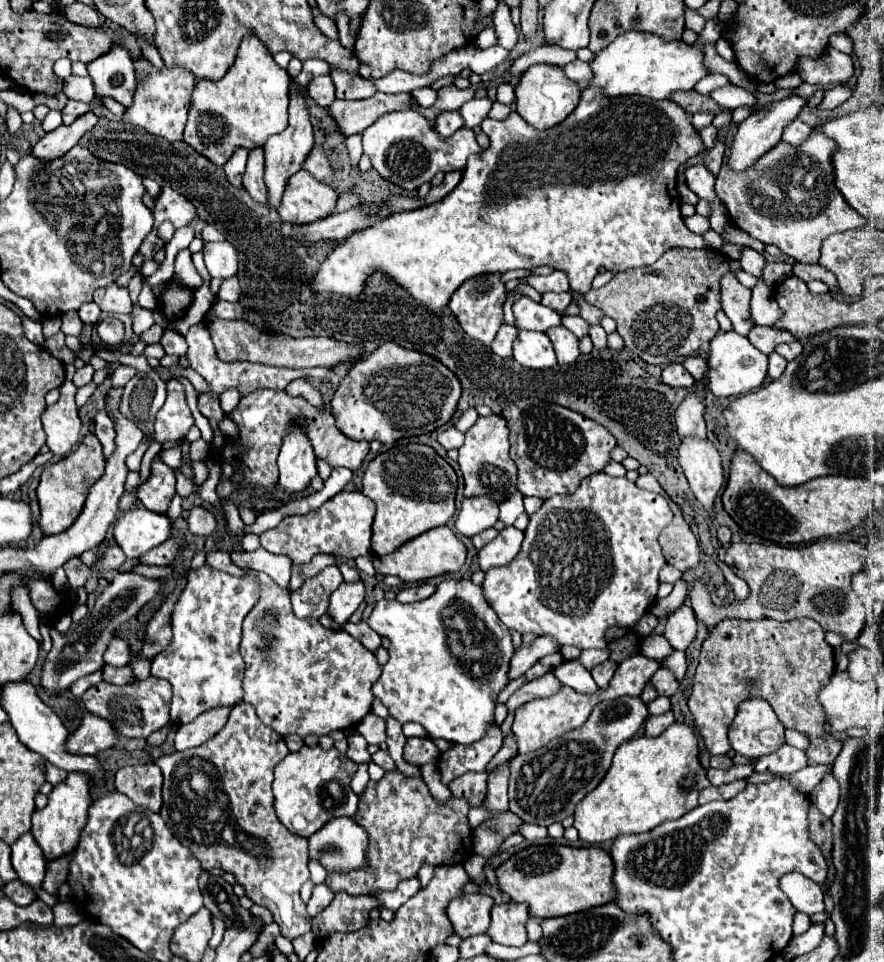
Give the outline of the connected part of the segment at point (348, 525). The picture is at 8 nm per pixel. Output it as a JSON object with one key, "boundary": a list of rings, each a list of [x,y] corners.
{"boundary":[[[343,490],[329,498],[321,508],[311,510],[303,516],[287,516],[279,522],[279,526],[265,530],[261,538],[261,546],[271,554],[285,554],[293,560],[293,564],[311,562],[311,558],[319,552],[343,556],[343,558],[357,558],[369,556],[371,550],[371,522],[373,522],[375,506],[373,502],[357,492],[357,490]]]}

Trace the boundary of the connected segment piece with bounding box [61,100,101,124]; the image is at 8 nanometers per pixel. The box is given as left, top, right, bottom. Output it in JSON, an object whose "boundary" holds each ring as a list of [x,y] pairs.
{"boundary":[[[69,100],[67,106],[61,110],[63,114],[63,124],[71,124],[75,118],[79,118],[81,114],[85,114],[85,110],[93,110],[95,104],[101,104],[99,100],[93,100],[89,104],[83,104],[83,102],[77,102],[77,100]]]}

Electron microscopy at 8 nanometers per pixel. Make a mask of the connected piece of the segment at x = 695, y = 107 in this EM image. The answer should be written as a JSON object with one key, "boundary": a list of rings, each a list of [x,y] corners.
{"boundary":[[[689,90],[689,92],[677,92],[677,94],[671,94],[669,100],[673,100],[675,104],[679,104],[687,114],[695,114],[695,112],[713,112],[717,114],[721,110],[721,106],[717,106],[709,96],[703,96],[703,94],[697,94],[695,90]]]}

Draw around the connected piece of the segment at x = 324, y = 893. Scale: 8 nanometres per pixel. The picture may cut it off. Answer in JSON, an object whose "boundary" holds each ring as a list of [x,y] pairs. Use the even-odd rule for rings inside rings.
{"boundary":[[[319,884],[319,886],[315,886],[313,888],[313,894],[311,894],[311,898],[309,898],[309,902],[307,902],[307,912],[311,914],[311,916],[317,916],[321,910],[325,910],[329,904],[331,904],[331,900],[335,897],[335,894],[325,886],[325,884]]]}

